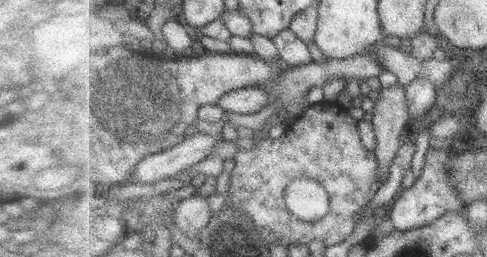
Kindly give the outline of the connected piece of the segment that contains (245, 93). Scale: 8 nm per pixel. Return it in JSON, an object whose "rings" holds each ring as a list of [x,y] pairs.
{"rings":[[[262,87],[240,88],[223,96],[219,104],[228,114],[254,114],[270,104],[270,93]]]}

